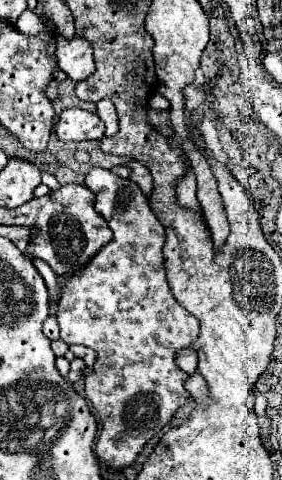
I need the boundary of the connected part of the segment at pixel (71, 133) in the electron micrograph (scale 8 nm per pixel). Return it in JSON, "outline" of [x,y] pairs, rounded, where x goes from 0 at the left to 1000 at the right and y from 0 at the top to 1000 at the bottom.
{"outline":[[[227,227],[199,252],[199,281],[220,294],[362,290],[369,256],[340,235],[291,231],[291,227]]]}

